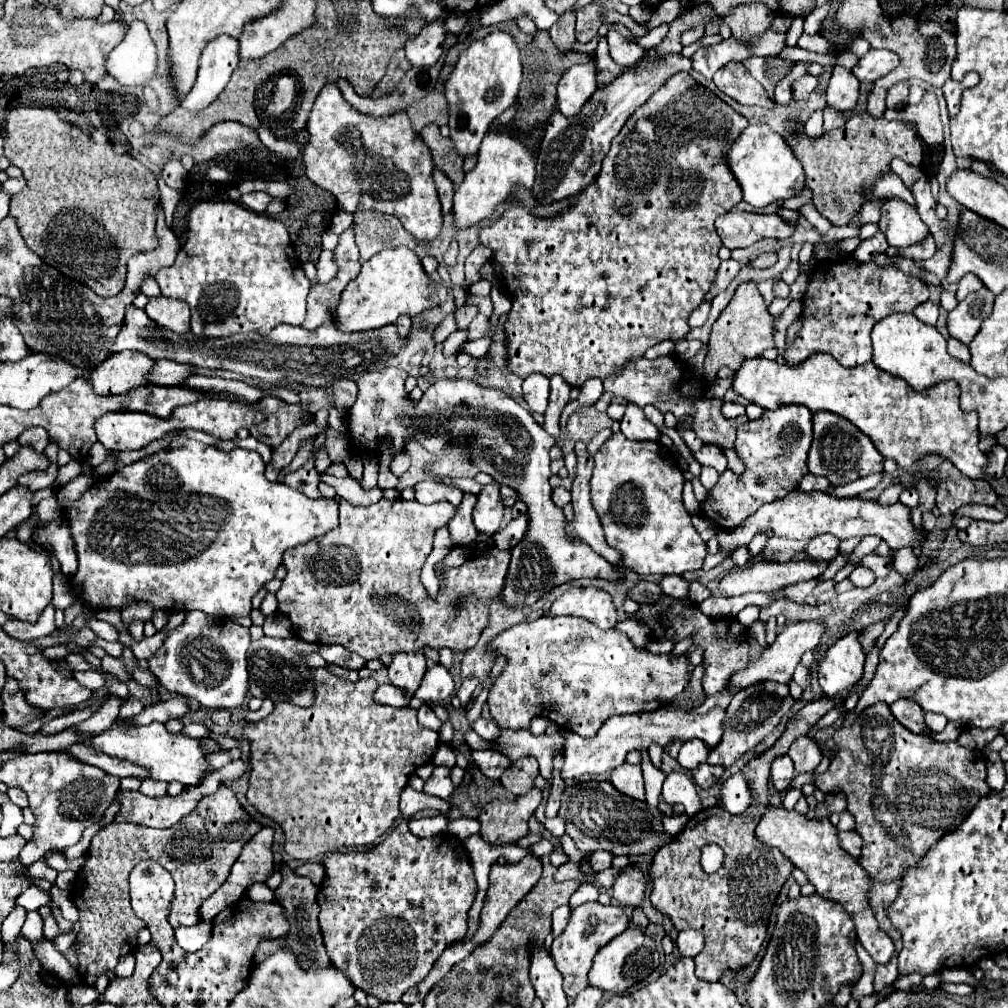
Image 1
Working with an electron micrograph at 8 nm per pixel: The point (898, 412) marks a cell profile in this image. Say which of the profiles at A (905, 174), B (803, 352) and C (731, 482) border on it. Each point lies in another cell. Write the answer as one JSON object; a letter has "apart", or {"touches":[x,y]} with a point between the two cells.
{"A":"apart","B":{"touches":[832,356]},"C":{"touches":[791,404]}}

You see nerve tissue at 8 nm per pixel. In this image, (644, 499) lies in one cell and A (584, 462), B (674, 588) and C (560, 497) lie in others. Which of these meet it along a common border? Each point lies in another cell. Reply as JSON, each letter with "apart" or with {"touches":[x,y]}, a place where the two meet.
{"A":{"touches":[599,518]},"B":{"touches":[673,574]},"C":"apart"}

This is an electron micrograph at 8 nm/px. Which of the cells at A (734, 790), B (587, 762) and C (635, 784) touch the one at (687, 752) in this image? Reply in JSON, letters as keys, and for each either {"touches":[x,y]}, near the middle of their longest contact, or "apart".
{"A":"apart","B":{"touches":[698,739]},"C":"apart"}

